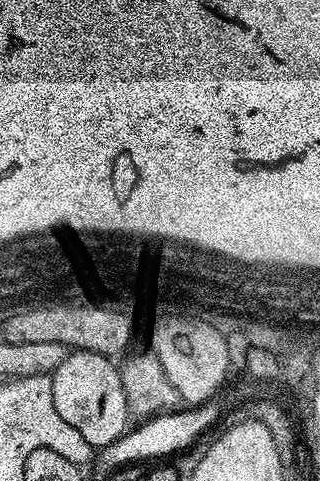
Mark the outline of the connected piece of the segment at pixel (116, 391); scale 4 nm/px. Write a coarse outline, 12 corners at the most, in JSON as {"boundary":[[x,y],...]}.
{"boundary":[[71,350],[50,375],[56,413],[101,449],[131,422],[113,358]]}

